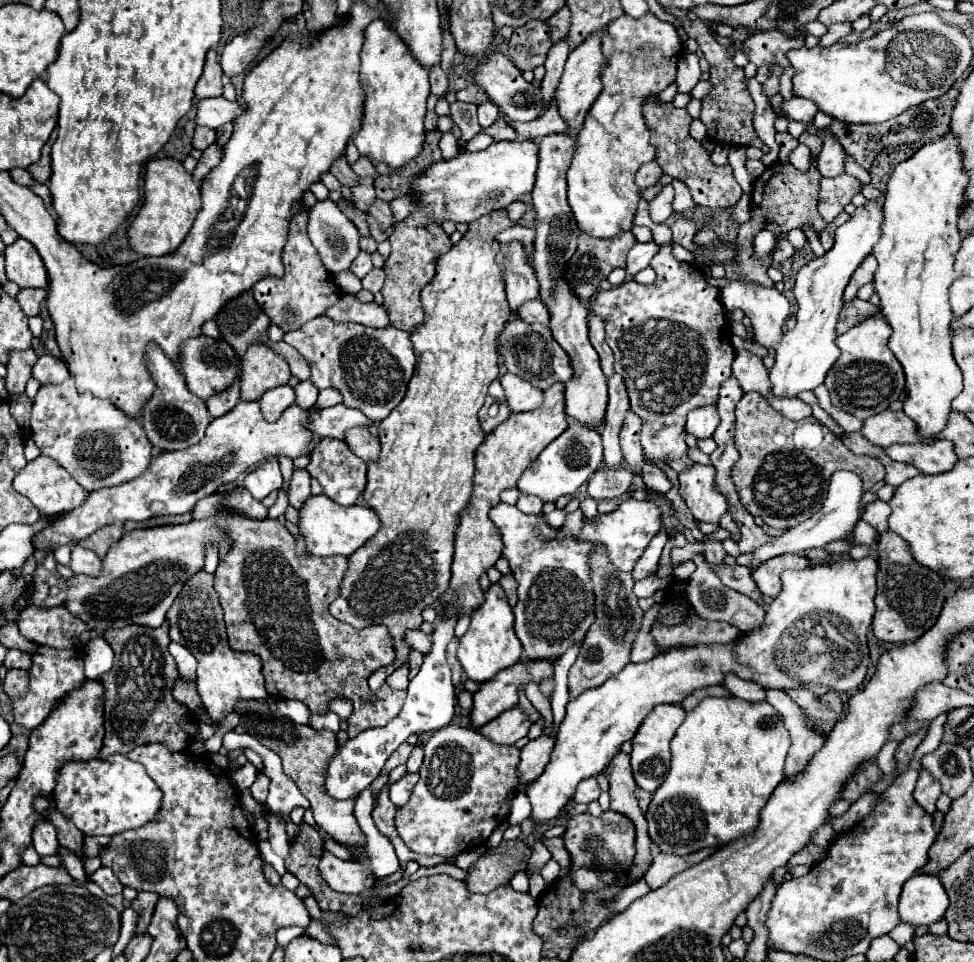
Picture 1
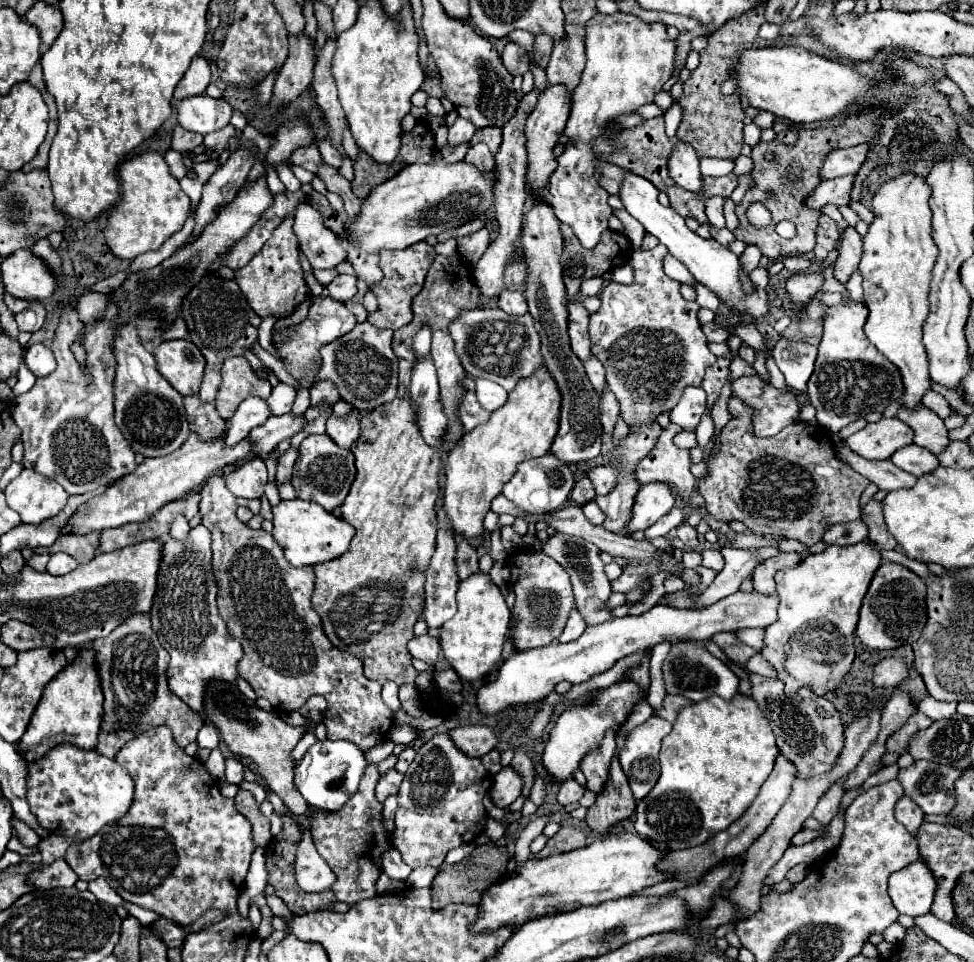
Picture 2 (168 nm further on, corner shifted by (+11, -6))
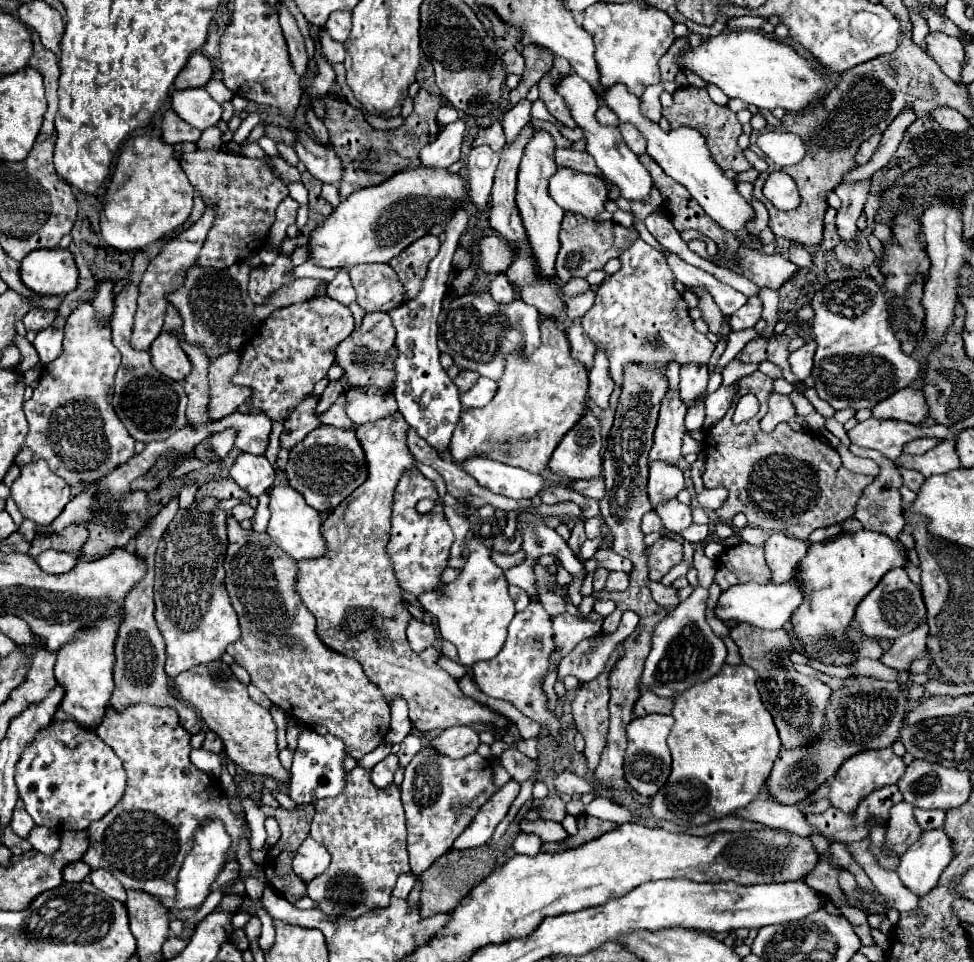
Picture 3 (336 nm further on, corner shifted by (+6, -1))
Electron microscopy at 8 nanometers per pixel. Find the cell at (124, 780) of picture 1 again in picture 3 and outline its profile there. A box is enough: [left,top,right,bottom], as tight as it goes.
[16,720,126,832]

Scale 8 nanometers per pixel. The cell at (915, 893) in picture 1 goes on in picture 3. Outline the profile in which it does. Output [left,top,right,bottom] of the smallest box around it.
[896,828,956,896]

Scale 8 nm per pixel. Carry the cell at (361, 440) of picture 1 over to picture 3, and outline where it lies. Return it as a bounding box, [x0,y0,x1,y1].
[320,396,352,428]

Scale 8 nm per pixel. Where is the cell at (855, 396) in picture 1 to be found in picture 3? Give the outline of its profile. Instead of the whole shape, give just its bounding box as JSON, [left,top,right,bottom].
[810,278,920,410]

